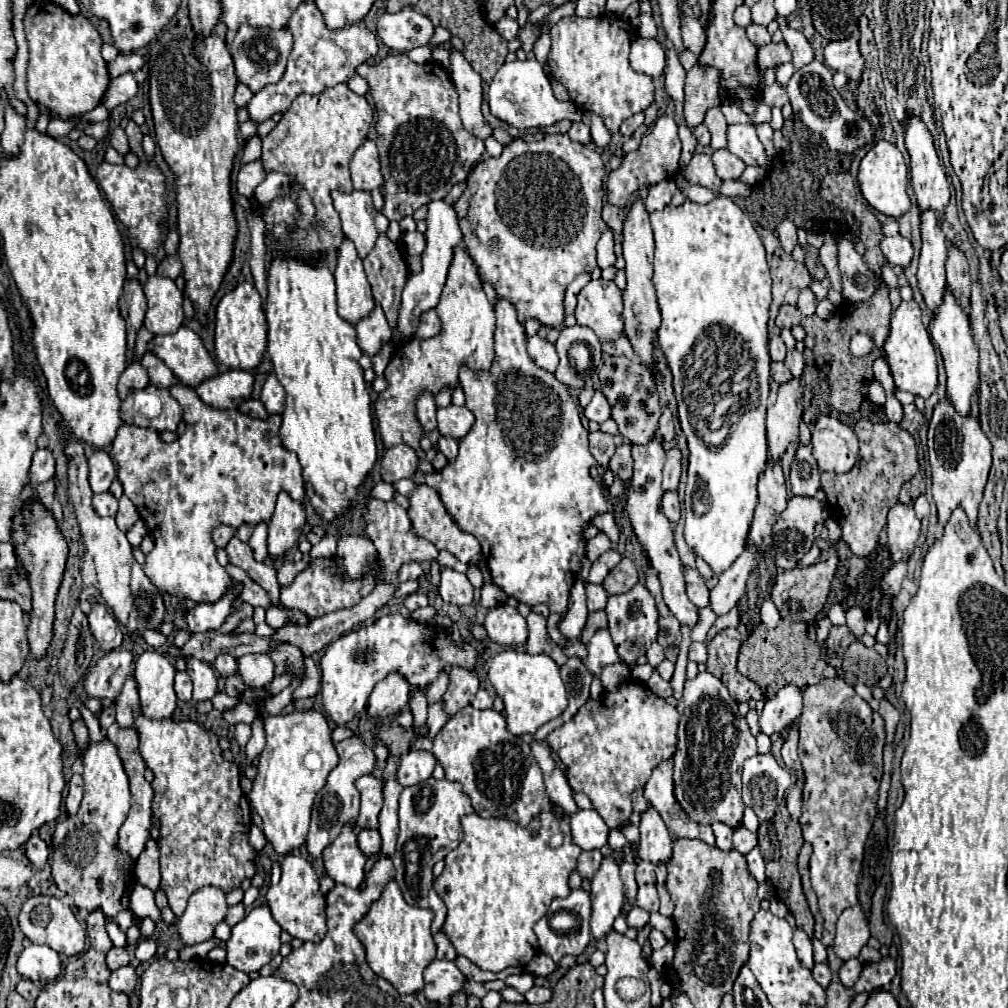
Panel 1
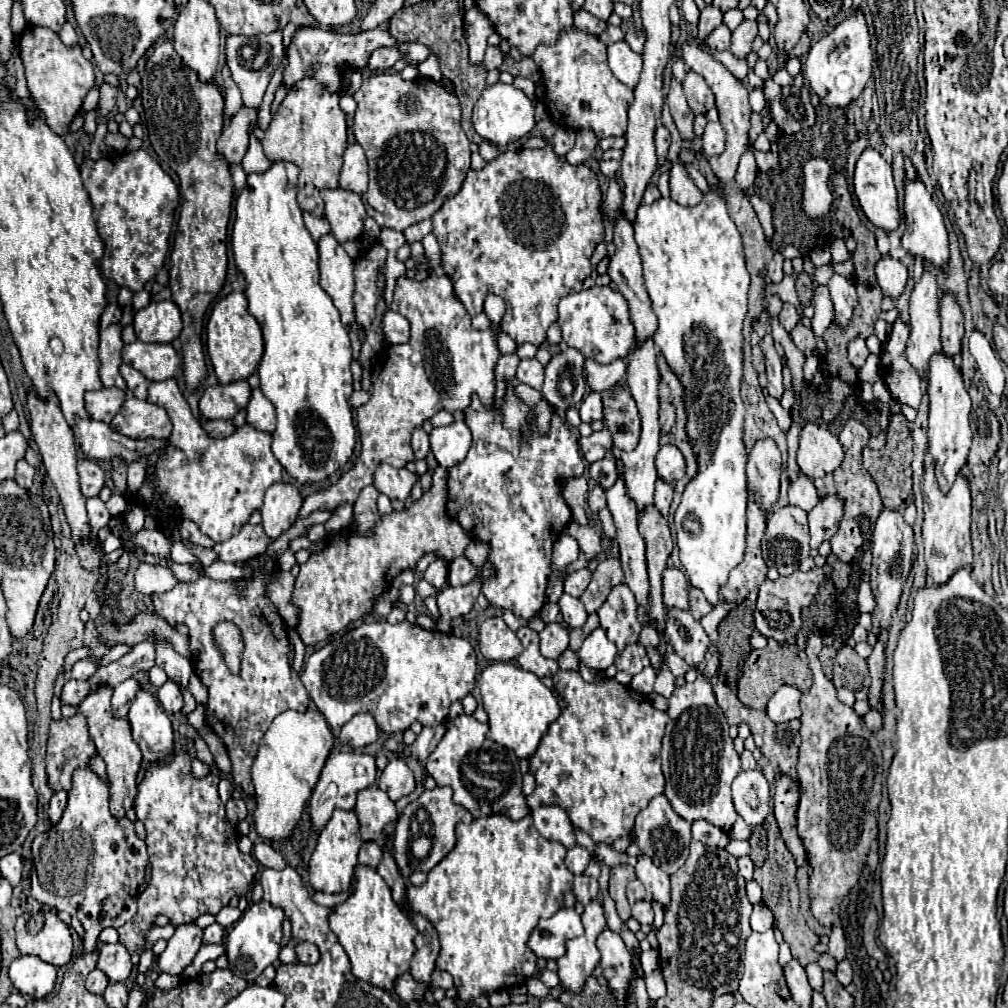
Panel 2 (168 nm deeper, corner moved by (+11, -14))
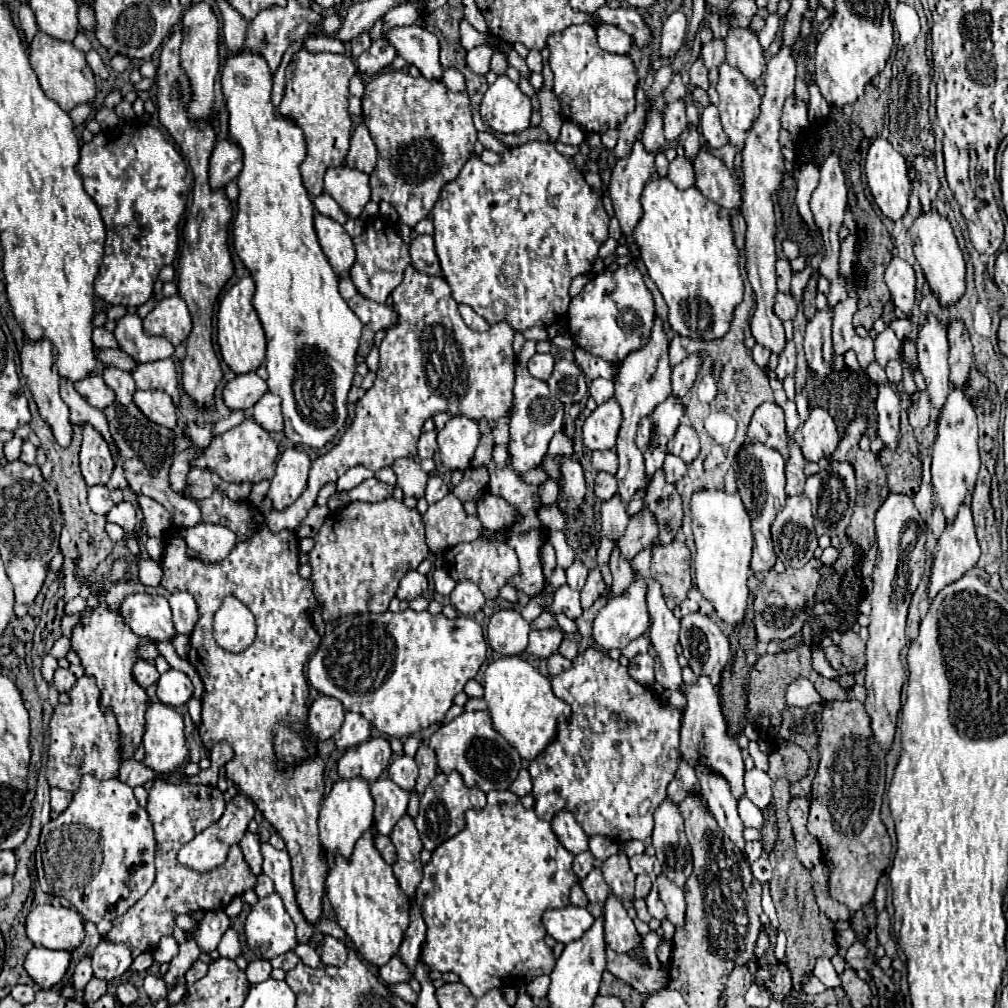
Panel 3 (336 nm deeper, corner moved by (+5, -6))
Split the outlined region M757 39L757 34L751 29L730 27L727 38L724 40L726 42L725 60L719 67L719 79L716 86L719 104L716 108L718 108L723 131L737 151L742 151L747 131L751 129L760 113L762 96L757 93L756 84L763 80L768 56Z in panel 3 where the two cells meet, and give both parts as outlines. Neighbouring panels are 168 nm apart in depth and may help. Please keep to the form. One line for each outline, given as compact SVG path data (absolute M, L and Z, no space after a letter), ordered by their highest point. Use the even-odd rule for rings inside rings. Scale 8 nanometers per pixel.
M730 27L724 40L726 42L724 61L740 70L743 76L754 84L763 80L768 58L757 39L757 34L751 29Z
M725 61L719 67L718 76L719 104L716 108L720 122L729 142L737 151L742 151L747 131L759 116L762 96L757 93L756 84L749 82L740 70Z

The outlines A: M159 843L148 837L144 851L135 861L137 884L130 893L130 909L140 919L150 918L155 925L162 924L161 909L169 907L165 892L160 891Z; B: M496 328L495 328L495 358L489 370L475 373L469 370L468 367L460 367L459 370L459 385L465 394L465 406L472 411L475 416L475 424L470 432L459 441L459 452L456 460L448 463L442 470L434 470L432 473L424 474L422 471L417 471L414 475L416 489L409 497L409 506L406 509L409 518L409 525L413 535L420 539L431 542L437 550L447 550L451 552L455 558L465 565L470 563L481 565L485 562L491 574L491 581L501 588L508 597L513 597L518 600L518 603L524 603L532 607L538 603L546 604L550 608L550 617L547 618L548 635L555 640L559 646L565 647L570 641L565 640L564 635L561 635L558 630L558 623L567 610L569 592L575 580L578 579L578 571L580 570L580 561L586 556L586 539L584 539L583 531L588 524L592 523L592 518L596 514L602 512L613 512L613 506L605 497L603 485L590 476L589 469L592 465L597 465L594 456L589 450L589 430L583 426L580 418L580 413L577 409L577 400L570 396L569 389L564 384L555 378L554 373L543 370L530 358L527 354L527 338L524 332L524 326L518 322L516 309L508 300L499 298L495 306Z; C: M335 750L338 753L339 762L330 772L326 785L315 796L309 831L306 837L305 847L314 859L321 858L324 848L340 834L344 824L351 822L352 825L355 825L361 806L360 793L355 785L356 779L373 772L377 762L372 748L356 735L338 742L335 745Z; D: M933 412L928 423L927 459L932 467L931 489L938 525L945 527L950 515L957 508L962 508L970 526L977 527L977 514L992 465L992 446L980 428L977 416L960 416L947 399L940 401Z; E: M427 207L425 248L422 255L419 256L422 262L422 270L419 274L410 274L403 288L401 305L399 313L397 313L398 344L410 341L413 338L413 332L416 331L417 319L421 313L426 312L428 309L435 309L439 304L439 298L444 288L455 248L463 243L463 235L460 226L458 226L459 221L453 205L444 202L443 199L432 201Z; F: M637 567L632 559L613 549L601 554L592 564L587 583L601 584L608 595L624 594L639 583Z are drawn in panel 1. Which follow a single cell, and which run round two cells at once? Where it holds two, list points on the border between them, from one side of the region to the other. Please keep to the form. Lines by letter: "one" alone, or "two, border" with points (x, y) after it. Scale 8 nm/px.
A: two, border (137, 883), (146, 885), (153, 892), (155, 904), (160, 909)
B: two, border (417, 484), (424, 482), (436, 490), (449, 515), (479, 542), (484, 561)
C: one
D: one
E: one
F: two, border (622, 556), (603, 577), (602, 584)

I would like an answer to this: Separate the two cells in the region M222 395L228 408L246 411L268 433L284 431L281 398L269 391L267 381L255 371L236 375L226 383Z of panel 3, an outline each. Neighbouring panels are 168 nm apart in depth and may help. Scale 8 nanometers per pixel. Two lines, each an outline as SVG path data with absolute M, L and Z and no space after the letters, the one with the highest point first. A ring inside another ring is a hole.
M252 371L236 375L227 382L222 391L222 398L224 404L232 411L242 410L248 413L267 391L267 381Z
M267 391L248 412L257 424L268 433L284 431L284 419L281 407L282 401L277 394Z

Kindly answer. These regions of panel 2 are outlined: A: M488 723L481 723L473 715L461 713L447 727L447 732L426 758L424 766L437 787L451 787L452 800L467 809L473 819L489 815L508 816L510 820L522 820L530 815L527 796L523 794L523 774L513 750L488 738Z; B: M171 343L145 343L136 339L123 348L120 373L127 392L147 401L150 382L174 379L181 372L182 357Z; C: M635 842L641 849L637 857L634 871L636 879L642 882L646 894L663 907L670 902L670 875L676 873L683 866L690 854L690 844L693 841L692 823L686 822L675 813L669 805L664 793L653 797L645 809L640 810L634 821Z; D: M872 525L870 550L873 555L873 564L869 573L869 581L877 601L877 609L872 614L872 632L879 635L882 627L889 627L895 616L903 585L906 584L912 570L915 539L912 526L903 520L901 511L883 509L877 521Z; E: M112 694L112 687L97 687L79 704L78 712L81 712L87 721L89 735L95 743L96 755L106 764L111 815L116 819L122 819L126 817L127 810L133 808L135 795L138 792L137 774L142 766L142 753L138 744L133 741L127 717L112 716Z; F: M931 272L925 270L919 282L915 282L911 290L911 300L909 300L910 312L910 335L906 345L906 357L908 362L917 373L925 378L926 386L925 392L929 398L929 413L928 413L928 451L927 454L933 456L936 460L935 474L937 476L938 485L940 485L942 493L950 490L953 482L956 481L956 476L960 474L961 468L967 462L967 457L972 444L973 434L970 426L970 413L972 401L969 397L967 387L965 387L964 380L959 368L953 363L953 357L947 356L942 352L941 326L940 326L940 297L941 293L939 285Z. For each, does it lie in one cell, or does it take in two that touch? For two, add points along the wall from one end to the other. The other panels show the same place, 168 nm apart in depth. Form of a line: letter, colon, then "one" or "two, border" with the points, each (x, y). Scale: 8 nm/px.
A: one
B: two, border (123, 363), (129, 363), (150, 381)
C: two, border (641, 853), (648, 856), (669, 875)
D: one
E: one
F: two, border (941, 351), (939, 350), (934, 353), (928, 360), (925, 377)

